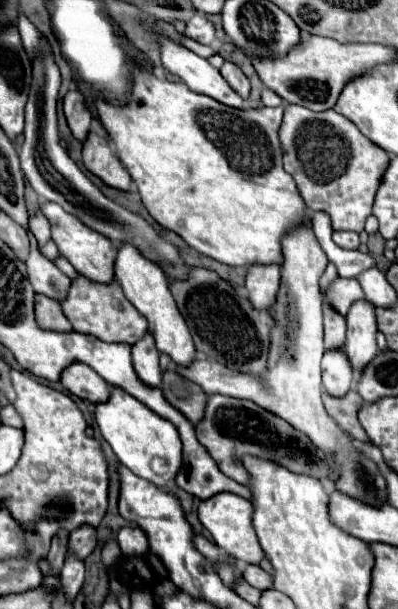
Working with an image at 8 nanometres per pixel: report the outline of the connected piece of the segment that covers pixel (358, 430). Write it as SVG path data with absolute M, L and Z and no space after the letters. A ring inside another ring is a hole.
M349 391L343 399L331 399L331 395L323 395L323 403L327 413L339 423L339 427L343 427L343 431L347 431L355 441L359 439L361 443L369 443L369 437L357 419L359 409L365 405L357 391Z

